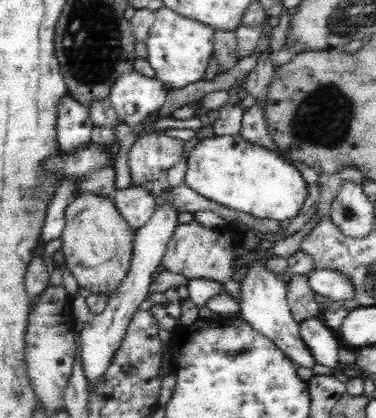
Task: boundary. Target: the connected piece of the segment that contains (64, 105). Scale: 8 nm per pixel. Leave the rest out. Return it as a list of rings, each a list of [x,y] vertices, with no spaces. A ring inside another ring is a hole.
[[[71,95],[60,99],[56,115],[56,141],[59,151],[75,154],[80,147],[91,142],[93,121],[89,118],[89,110]]]

